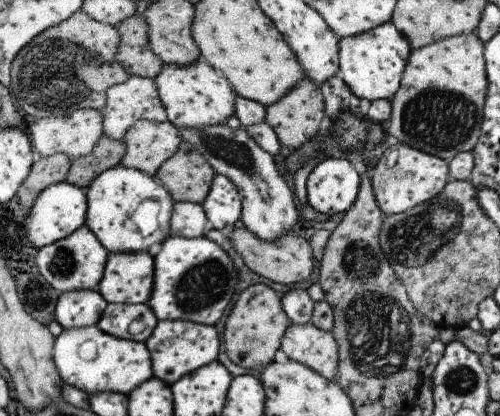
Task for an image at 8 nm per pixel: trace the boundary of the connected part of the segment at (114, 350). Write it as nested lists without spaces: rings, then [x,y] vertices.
[[[95,325],[84,328],[62,329],[54,338],[51,356],[63,384],[82,390],[87,396],[94,396],[98,392],[112,392],[128,395],[136,386],[153,377],[150,354],[144,343],[115,338],[101,332]]]

